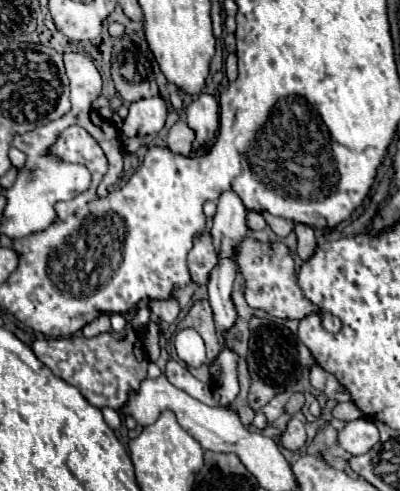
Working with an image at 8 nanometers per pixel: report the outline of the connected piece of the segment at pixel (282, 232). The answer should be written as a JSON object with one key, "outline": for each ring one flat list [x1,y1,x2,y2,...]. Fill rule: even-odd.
{"outline":[[264,211,262,213,262,217,266,219,266,223,272,227,272,231,278,235,278,237,286,237,292,229,294,229,294,221,288,221,288,219,282,219,282,217,276,217,276,215,272,215,272,213,268,213,268,211]]}

